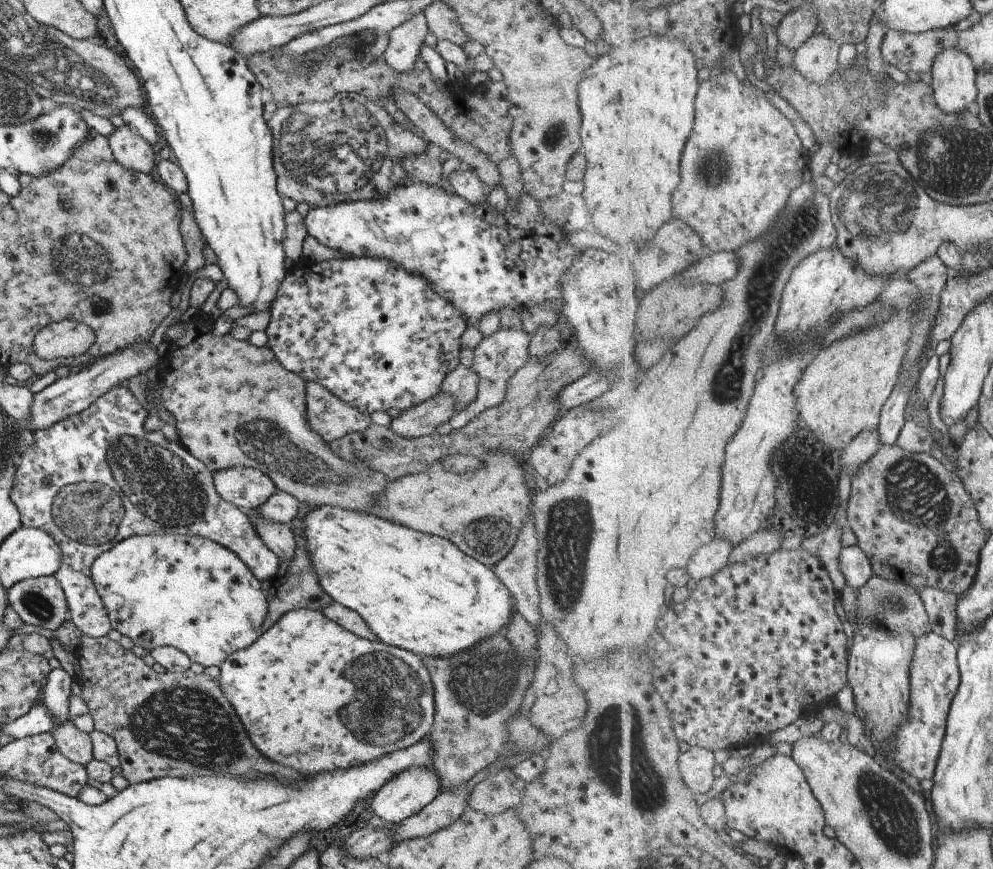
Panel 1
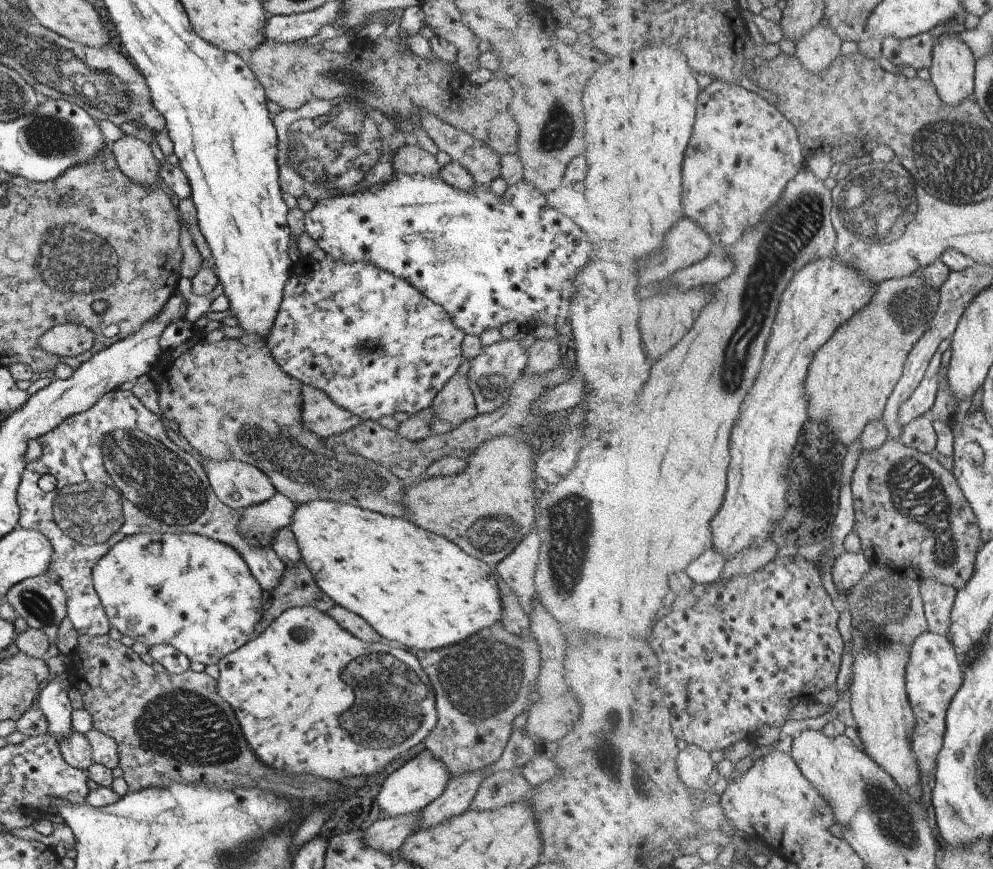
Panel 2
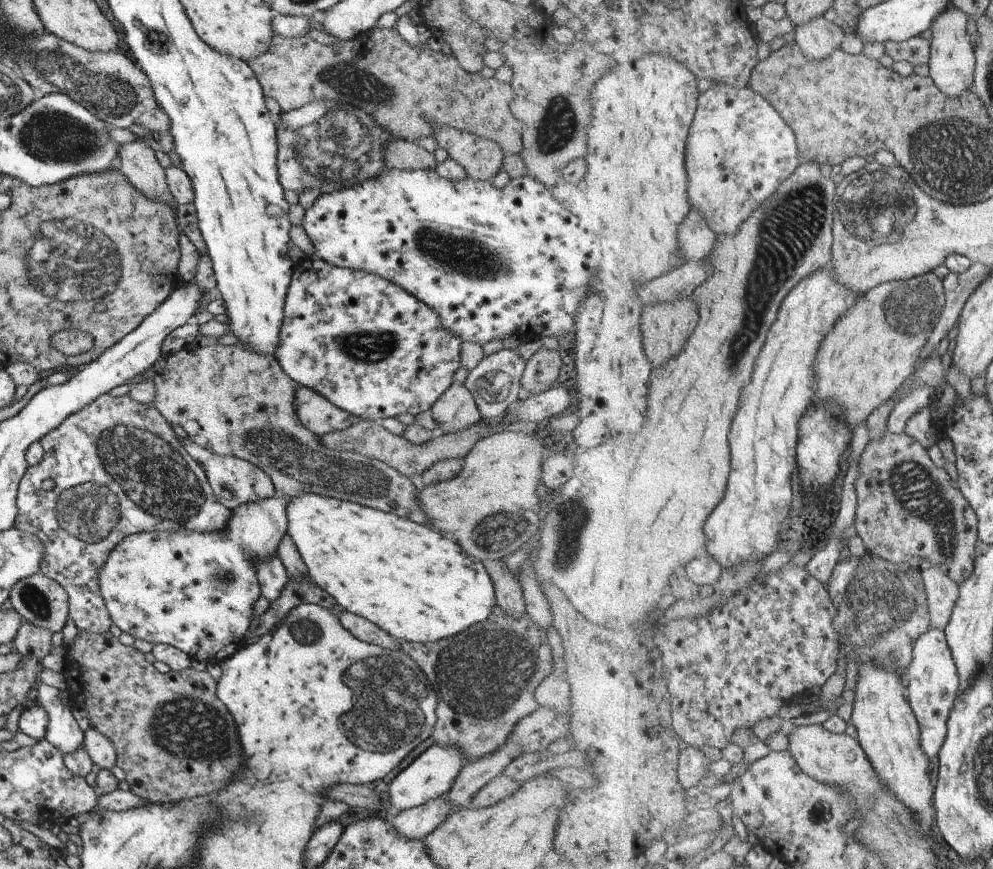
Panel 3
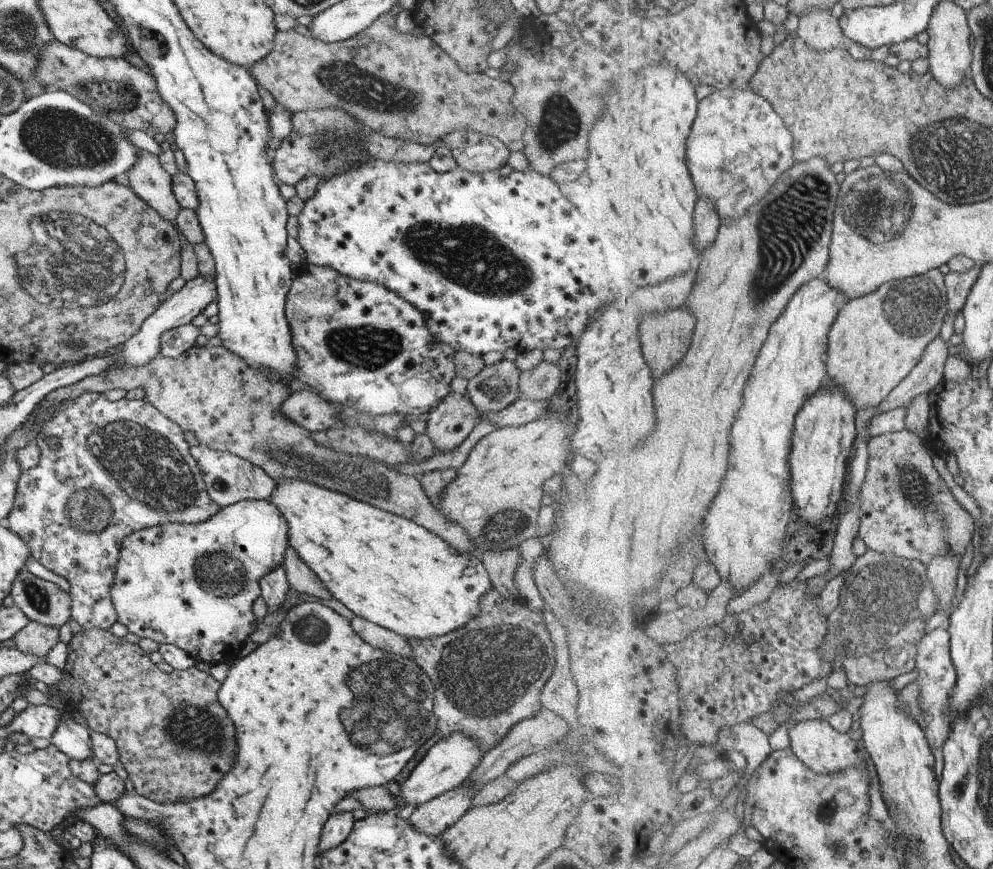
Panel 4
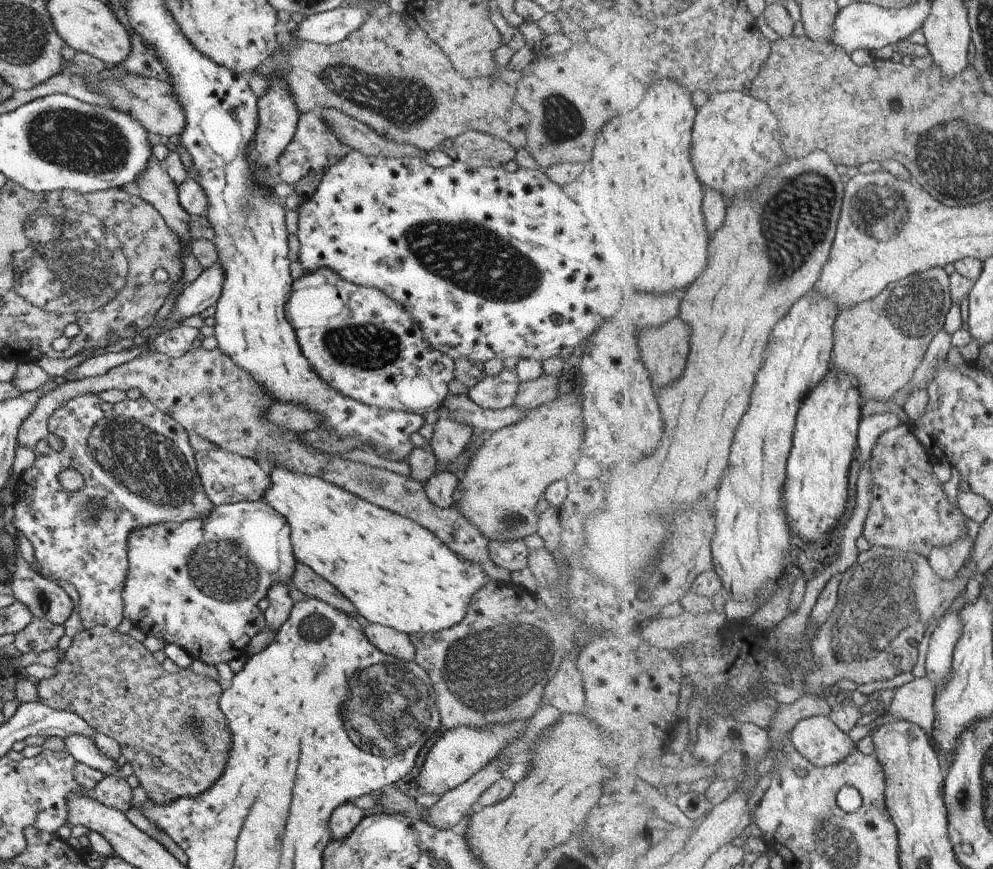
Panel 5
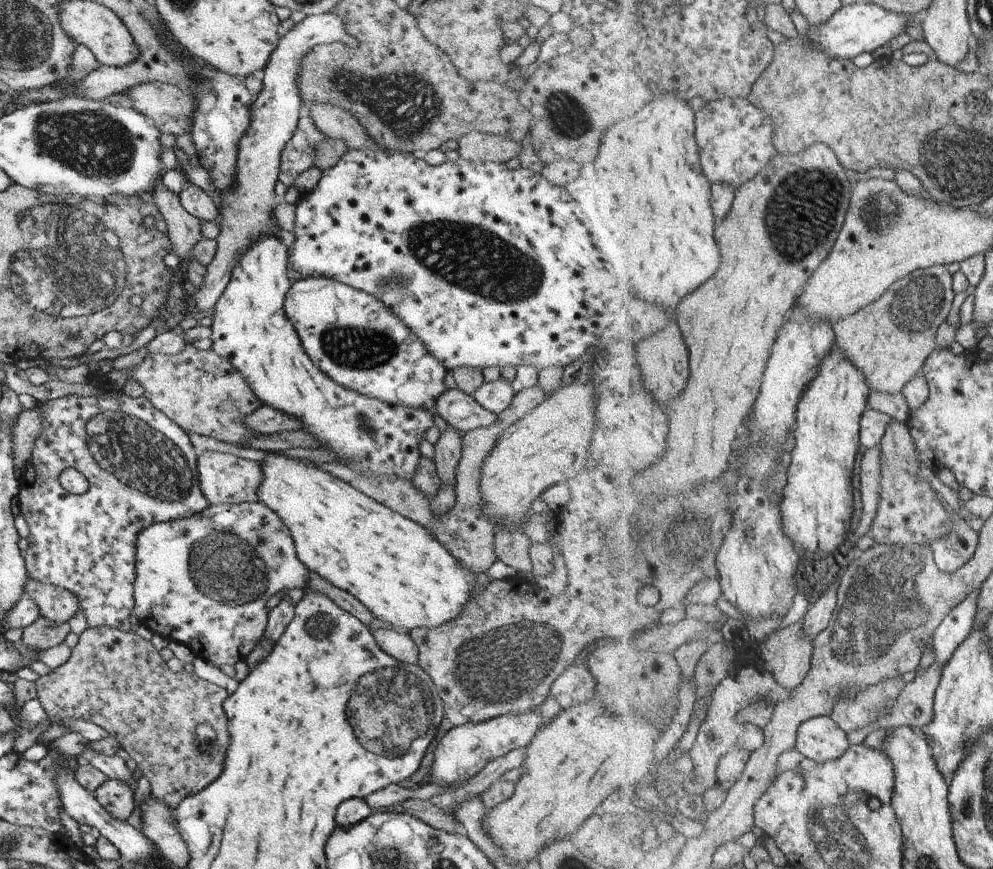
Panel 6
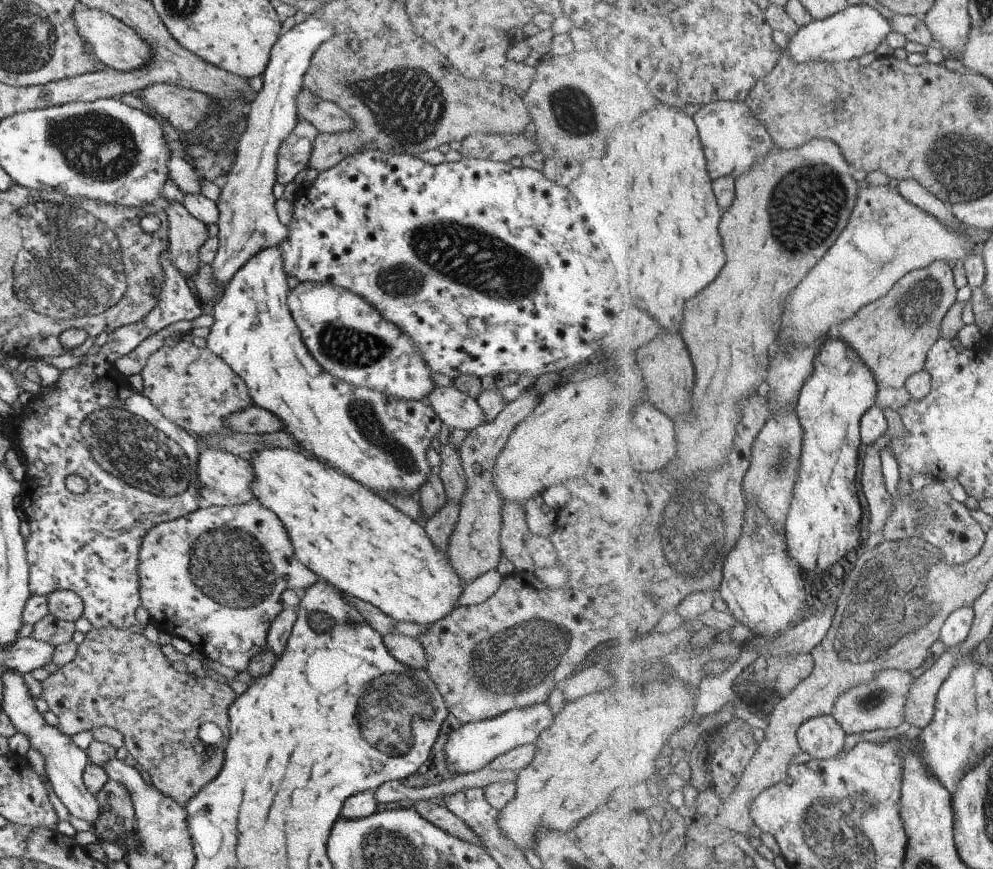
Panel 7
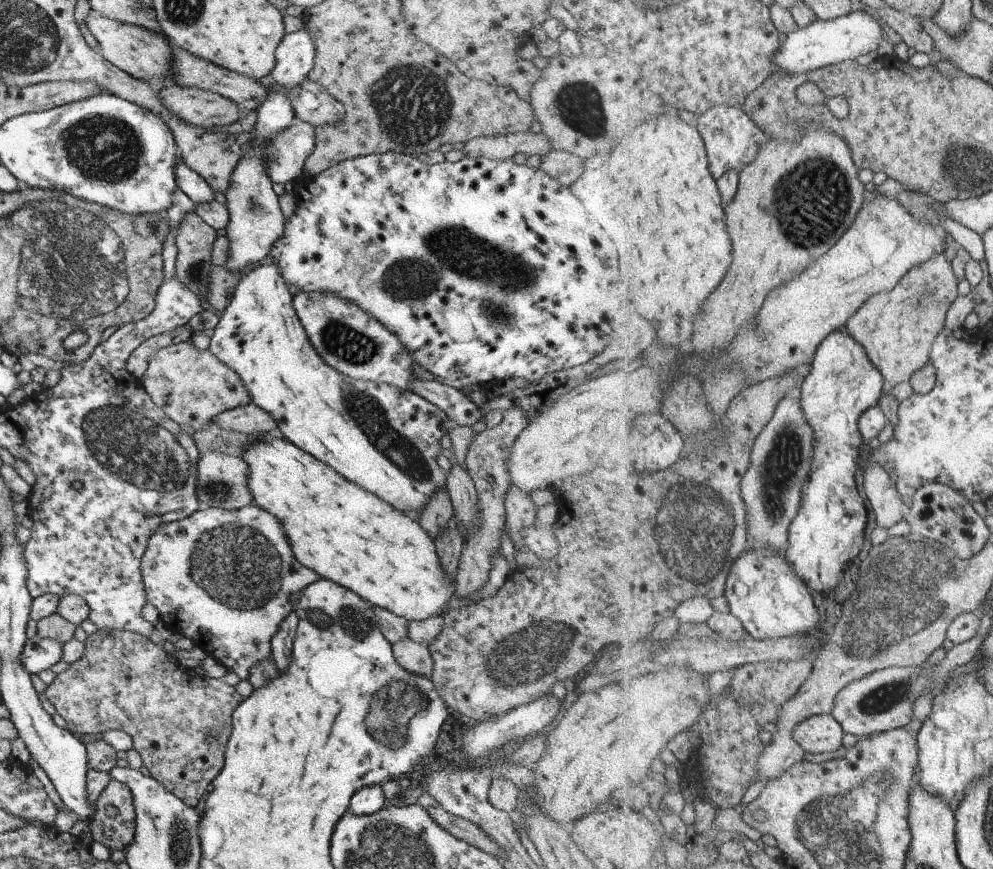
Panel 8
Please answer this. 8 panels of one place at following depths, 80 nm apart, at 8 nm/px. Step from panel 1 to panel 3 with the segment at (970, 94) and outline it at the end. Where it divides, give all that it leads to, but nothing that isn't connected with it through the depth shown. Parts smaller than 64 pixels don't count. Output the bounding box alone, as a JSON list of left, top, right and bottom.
[929,6,976,98]

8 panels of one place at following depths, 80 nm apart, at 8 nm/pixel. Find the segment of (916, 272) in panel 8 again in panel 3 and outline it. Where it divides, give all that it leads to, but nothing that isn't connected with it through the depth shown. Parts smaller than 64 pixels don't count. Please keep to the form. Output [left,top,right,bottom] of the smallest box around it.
[813,272,946,428]

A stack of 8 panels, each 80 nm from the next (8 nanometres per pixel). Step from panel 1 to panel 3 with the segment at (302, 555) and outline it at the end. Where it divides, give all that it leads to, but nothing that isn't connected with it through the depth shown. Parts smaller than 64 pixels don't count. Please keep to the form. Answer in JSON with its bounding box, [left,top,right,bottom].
[252,578,335,638]

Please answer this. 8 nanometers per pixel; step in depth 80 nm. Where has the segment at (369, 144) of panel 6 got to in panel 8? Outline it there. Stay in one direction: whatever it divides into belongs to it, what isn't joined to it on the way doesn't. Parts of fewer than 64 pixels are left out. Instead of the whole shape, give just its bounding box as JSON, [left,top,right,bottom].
[286,79,345,127]

